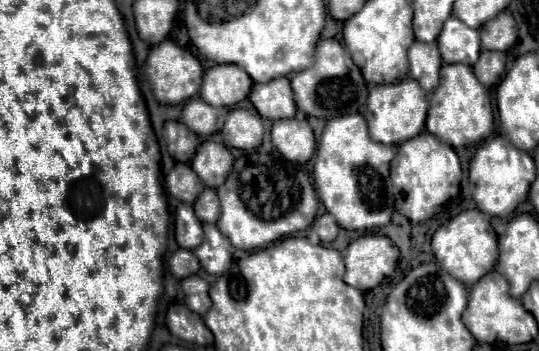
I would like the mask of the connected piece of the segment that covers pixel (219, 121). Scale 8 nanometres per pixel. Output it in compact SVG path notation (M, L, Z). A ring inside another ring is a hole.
M191 98L183 106L181 122L199 136L211 136L223 126L223 108L213 108L205 104L201 98Z

